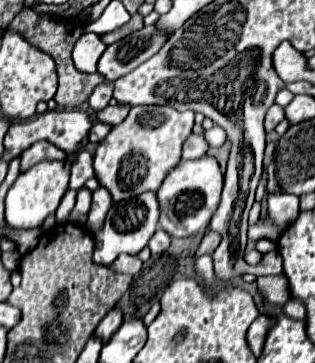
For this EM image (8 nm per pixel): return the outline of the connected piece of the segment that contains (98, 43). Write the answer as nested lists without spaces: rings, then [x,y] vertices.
[[[86,32],[76,44],[74,44],[74,52],[72,52],[72,60],[74,66],[82,72],[82,74],[92,74],[96,72],[96,62],[102,56],[102,52],[106,50],[106,44],[100,40],[98,34]]]

